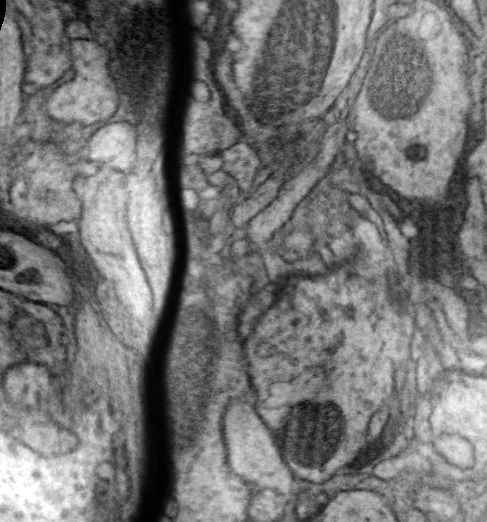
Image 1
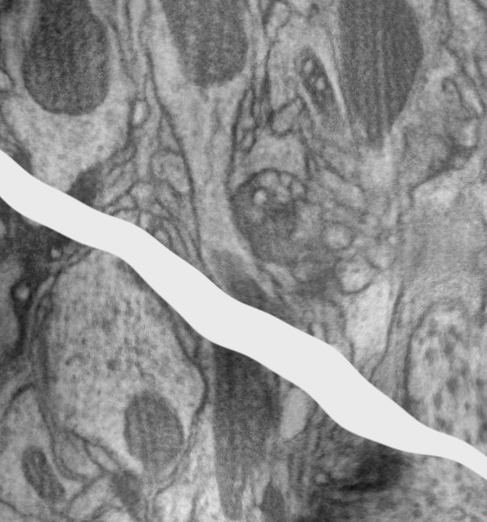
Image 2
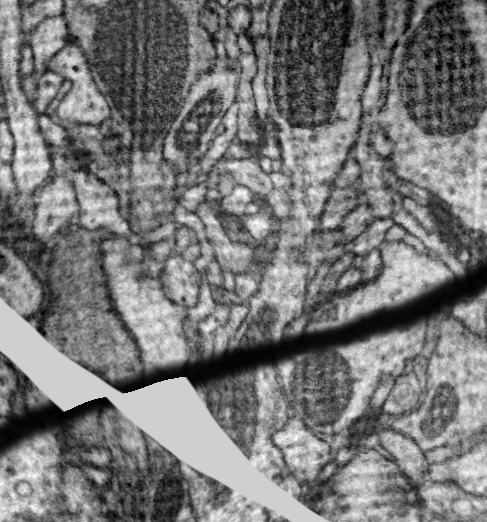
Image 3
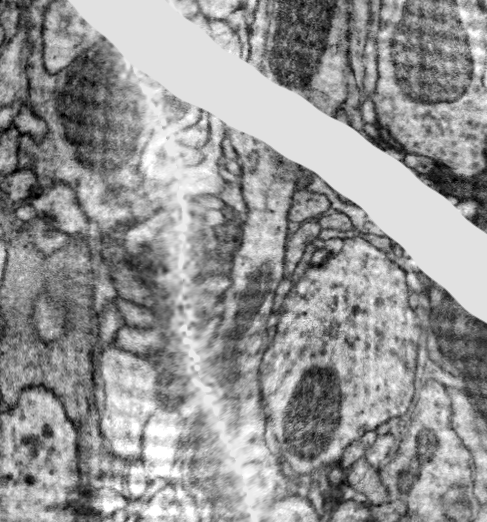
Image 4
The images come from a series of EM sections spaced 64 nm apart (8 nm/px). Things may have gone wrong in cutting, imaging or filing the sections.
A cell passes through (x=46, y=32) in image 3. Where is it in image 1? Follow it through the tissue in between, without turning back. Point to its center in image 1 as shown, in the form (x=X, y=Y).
(x=20, y=0)

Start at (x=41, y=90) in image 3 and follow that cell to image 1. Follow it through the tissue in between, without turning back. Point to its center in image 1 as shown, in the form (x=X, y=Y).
(x=48, y=57)

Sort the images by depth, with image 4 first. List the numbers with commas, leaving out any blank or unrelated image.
4, 2, 3, 1

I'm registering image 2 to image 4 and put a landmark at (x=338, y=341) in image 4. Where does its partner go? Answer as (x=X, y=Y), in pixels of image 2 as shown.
(x=124, y=362)

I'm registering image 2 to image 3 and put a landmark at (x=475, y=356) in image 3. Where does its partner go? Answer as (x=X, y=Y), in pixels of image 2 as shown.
(x=5, y=426)

